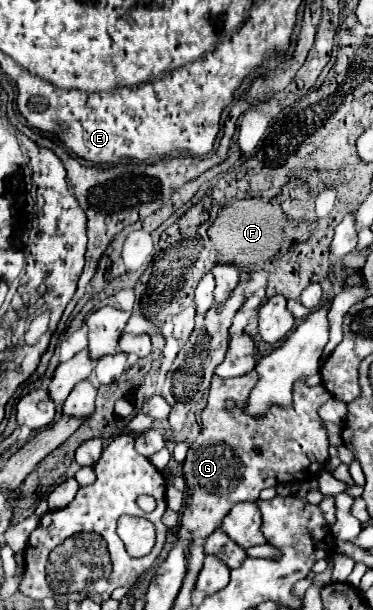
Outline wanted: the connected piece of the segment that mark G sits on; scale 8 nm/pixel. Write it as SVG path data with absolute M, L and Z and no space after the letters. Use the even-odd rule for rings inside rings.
M256 372L240 378L212 378L208 404L202 412L204 428L190 444L184 460L188 496L178 530L180 540L206 540L216 528L220 528L220 520L224 520L234 504L256 502L264 488L314 478L328 462L330 444L318 408L332 398L330 392L322 384L308 388L304 382L296 382L292 406L270 408L264 418L254 420L242 410L242 406L256 380ZM226 398L234 398L238 406L226 410Z

